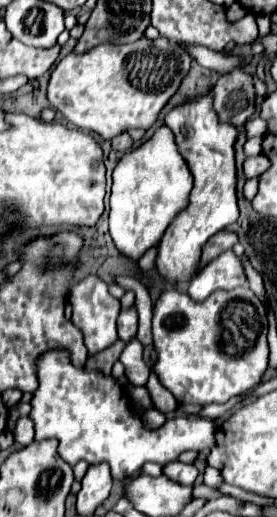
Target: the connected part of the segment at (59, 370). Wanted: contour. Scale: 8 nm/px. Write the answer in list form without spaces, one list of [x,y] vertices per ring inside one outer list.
[[[47,352],[39,356],[37,376],[39,376],[39,388],[33,392],[31,414],[29,414],[29,418],[35,424],[35,442],[51,440],[51,438],[59,440],[59,456],[71,466],[75,466],[79,460],[85,460],[91,466],[99,462],[107,462],[111,466],[113,480],[129,480],[131,476],[137,474],[137,470],[141,470],[145,462],[157,462],[165,466],[169,462],[175,462],[185,450],[201,452],[201,450],[215,448],[215,426],[211,420],[173,418],[173,420],[167,420],[161,428],[149,428],[133,410],[129,396],[125,394],[123,386],[117,382],[115,376],[111,374],[107,376],[101,370],[75,368],[75,364],[67,360],[67,352]]]

